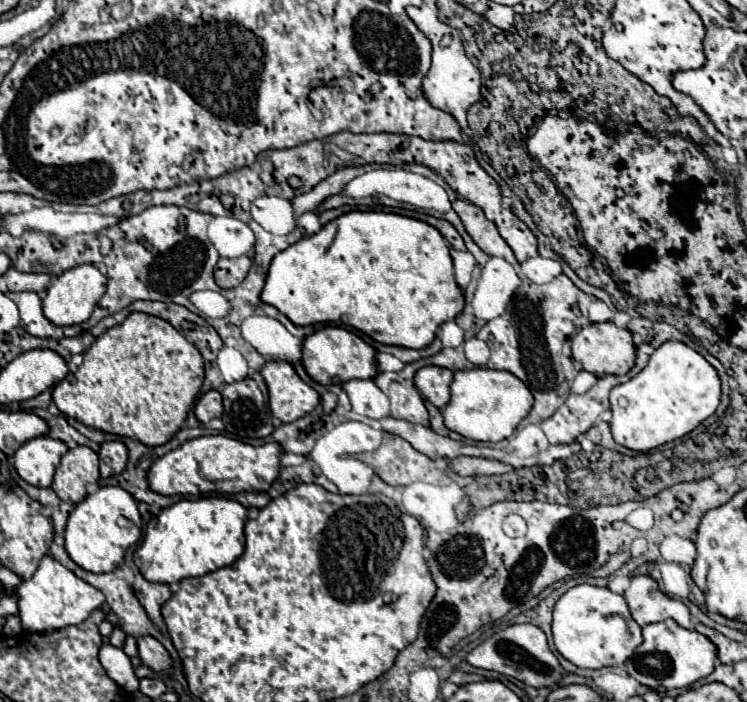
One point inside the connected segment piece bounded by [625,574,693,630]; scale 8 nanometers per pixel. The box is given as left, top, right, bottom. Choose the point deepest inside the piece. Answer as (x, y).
(647, 603)

